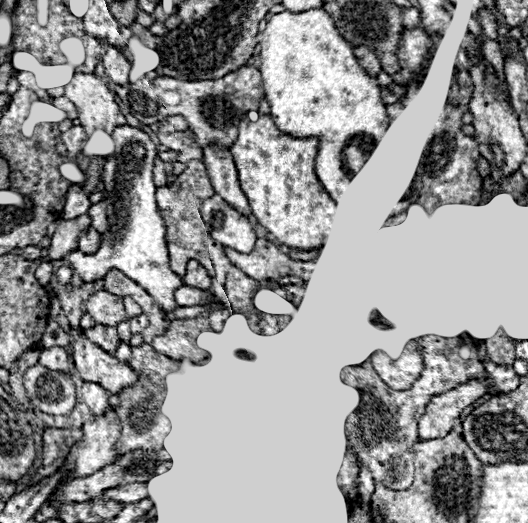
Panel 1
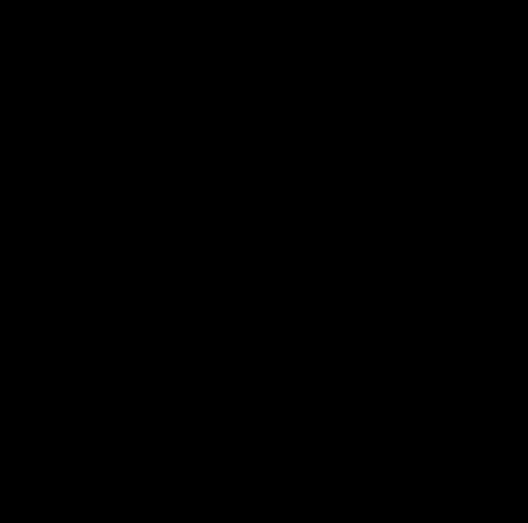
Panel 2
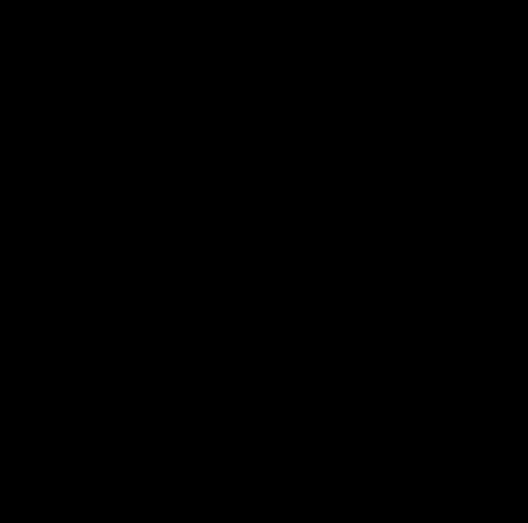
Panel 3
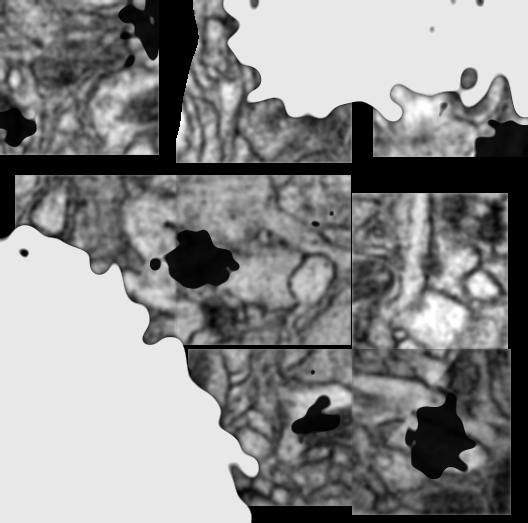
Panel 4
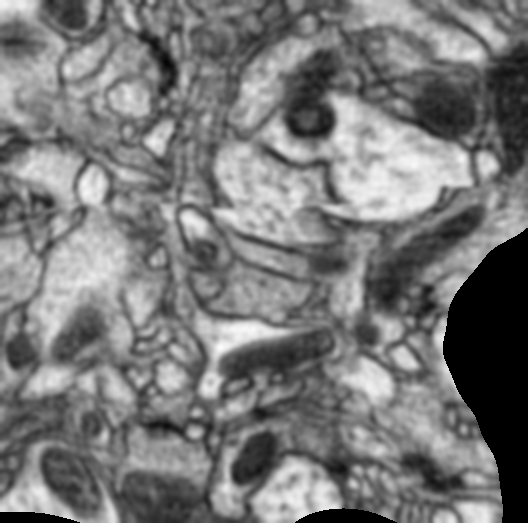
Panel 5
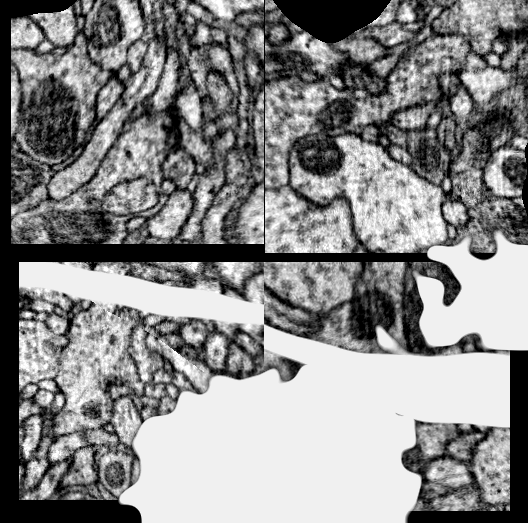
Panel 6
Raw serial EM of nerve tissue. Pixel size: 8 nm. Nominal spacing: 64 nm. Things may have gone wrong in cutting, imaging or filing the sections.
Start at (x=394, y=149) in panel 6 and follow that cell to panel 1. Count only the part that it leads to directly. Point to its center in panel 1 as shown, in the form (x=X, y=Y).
(x=367, y=60)

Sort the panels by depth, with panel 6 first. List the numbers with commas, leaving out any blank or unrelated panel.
6, 1, 5, 4

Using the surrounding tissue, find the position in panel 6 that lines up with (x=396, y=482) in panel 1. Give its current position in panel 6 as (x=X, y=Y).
(x=16, y=230)

